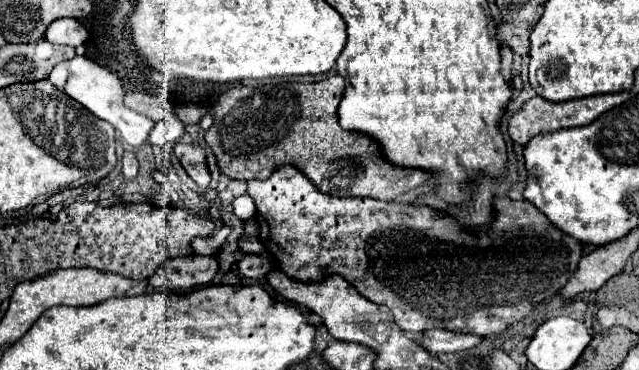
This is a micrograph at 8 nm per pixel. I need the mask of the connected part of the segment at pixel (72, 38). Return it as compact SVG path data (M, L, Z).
M56 19L56 21L52 21L48 25L44 37L50 43L78 47L78 45L82 45L88 39L88 31L78 19Z

